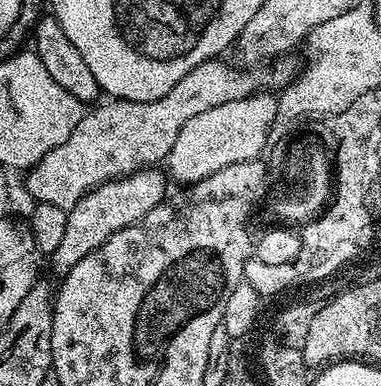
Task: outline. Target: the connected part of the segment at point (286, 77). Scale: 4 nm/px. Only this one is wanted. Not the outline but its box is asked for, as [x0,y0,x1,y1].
[26,58,297,210]

